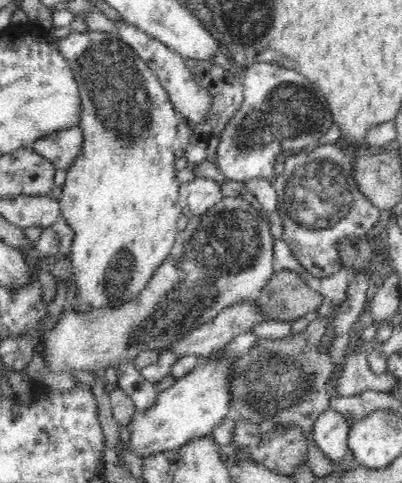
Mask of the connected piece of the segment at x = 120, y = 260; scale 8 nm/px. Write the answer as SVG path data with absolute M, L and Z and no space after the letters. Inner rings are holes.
M71 30L70 34L61 38L57 46L61 55L67 60L73 71L74 81L79 85L79 96L81 99L81 112L79 112L79 128L83 131L83 148L79 156L75 156L75 162L67 168L65 184L62 188L62 194L59 197L60 215L63 215L67 224L73 229L73 242L69 257L73 265L73 277L77 283L77 298L82 300L84 305L82 309L93 310L101 307L112 307L123 304L128 300L134 299L146 286L147 282L153 276L153 273L159 265L168 257L174 245L177 231L177 222L181 216L182 208L178 204L180 180L177 178L175 169L175 154L173 151L174 140L178 137L179 116L177 116L174 104L170 101L168 92L163 88L157 75L149 65L143 61L133 48L130 48L119 35L105 31L75 32Z

